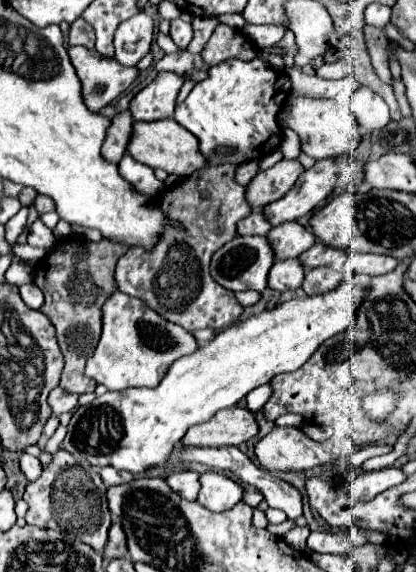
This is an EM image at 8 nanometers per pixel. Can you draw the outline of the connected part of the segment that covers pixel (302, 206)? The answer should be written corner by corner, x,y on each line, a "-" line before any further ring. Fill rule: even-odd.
332,158
318,160
310,170
304,170
304,174
298,178
298,182
284,198
264,208
270,224
278,226
282,222
294,222
304,214
312,212
334,192
336,182
338,182
336,162

